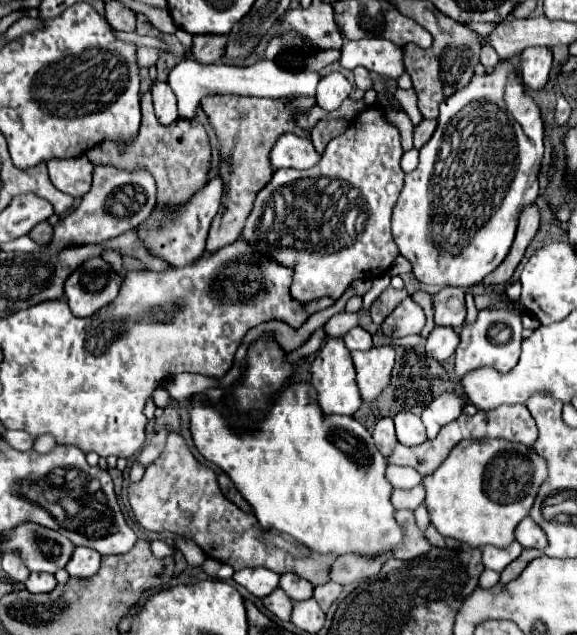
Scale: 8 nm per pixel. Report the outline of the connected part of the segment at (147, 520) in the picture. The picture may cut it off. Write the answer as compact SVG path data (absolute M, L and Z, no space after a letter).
M169 433L163 453L147 467L139 483L127 489L135 519L147 531L171 531L193 539L207 557L231 565L235 571L245 567L265 567L279 575L291 571L313 585L331 581L331 565L337 555L315 553L277 529L263 529L253 513L237 509L217 487L217 475L201 465L179 433Z

